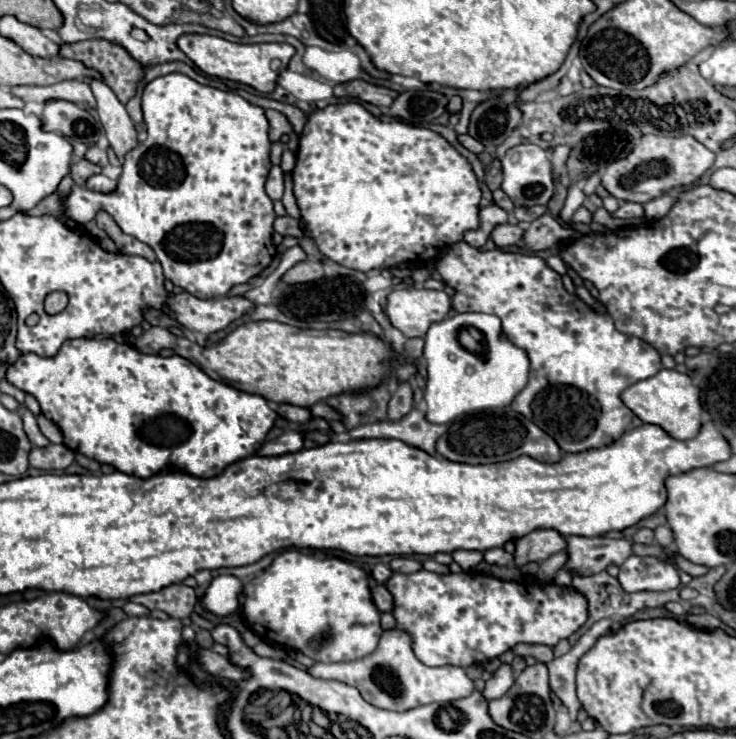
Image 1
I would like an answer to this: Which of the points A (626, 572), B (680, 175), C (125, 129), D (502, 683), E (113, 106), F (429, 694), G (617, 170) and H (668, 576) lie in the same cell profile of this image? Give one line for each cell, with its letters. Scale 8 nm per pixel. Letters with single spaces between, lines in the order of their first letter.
A H
B G
C E
D
F

